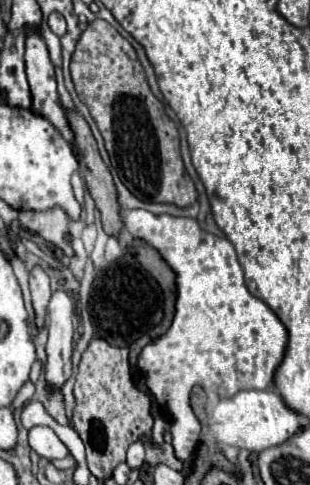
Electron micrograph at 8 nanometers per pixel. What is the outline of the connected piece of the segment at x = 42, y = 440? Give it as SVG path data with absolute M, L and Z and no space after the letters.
M35 426L29 430L29 446L47 460L61 460L69 454L69 448L47 426Z

